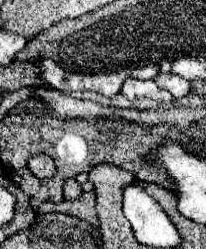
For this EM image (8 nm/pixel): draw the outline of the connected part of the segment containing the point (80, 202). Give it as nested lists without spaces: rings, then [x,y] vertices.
[[[90,191],[90,193],[82,193],[78,199],[74,201],[62,201],[62,203],[46,203],[46,205],[40,205],[36,209],[36,215],[44,215],[44,213],[50,213],[50,211],[60,211],[60,213],[66,213],[66,215],[74,215],[82,221],[88,221],[90,225],[98,227],[98,215],[96,215],[96,193]]]

